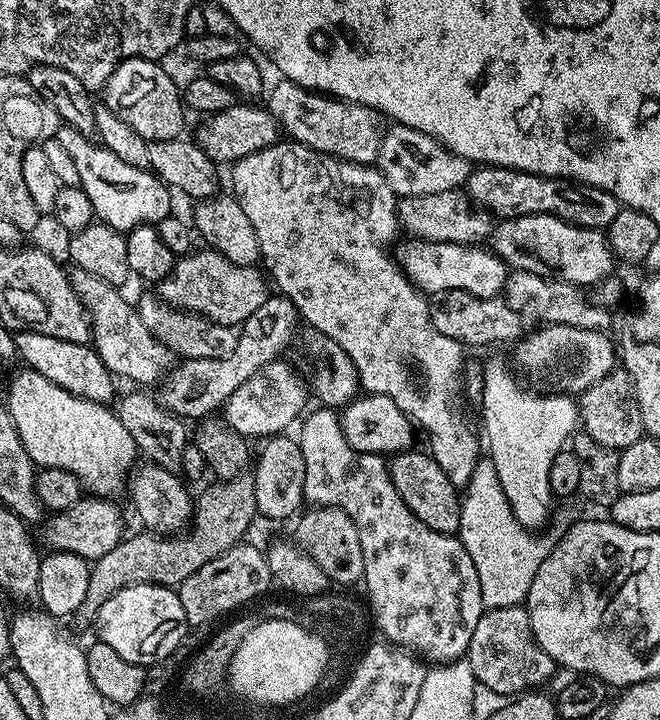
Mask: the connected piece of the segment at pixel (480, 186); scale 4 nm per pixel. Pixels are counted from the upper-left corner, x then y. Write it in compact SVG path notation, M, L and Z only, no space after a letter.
M476 166L468 175L466 195L477 208L491 212L500 220L510 220L513 216L529 216L530 214L546 214L554 218L562 218L579 228L598 228L606 230L614 217L618 215L622 205L614 194L601 188L592 188L589 184L577 184L570 180L556 180L553 176L539 176L529 172L515 172L513 168L497 168L495 166Z

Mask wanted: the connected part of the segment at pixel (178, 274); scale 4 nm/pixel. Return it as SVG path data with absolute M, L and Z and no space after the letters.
M193 250L186 256L177 259L171 274L159 281L158 295L172 308L180 308L183 312L197 312L207 320L218 324L239 326L266 302L270 294L270 284L263 271L256 266L238 266L222 254L211 250Z

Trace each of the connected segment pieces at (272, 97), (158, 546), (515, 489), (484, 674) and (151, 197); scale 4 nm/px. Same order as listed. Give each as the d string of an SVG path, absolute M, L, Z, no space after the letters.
M277 79L277 84L267 93L266 107L270 115L280 126L280 131L289 141L304 144L315 152L325 152L337 156L340 160L349 160L352 164L375 165L376 154L382 146L382 138L386 131L385 117L378 110L367 108L355 102L345 102L327 94L311 91L295 84L292 80Z
M248 474L236 476L233 480L216 482L213 485L213 488L208 488L201 496L195 497L190 525L192 536L188 536L189 534L164 535L140 530L137 536L125 535L124 539L118 542L118 546L114 546L114 550L109 550L107 554L102 554L102 558L91 561L90 586L86 586L86 602L82 602L78 613L79 619L82 618L88 622L95 621L102 602L106 602L106 598L114 598L114 594L118 594L118 590L126 590L130 586L157 584L163 588L179 589L180 584L186 582L186 578L190 578L190 574L194 574L194 570L202 570L202 566L206 566L206 562L218 558L226 550L233 548L235 544L241 543L247 537L244 535L247 534L252 519L257 519L258 516L252 476Z
M492 360L484 368L482 400L486 448L492 451L490 459L498 470L516 520L529 530L536 529L548 516L548 507L554 503L550 464L559 452L565 451L570 437L578 428L578 404L571 395L540 392L523 388L502 360Z
M519 604L485 611L478 626L474 626L474 638L470 638L466 659L474 670L476 683L484 683L508 696L539 689L539 684L547 685L558 667L537 642L527 607Z
M62 126L54 138L74 161L80 179L78 187L86 190L86 198L90 198L90 206L94 206L99 223L109 224L114 230L127 234L143 224L155 226L162 218L173 215L173 193L155 172L127 165L109 148L96 142L91 144L76 128Z

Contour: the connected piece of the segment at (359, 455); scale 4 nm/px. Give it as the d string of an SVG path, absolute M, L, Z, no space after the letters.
M320 406L317 412L310 412L303 417L298 435L306 462L305 501L317 508L341 508L343 504L401 504L404 499L392 481L389 461L387 464L383 455L374 452L356 452L340 429L339 415L331 407Z

